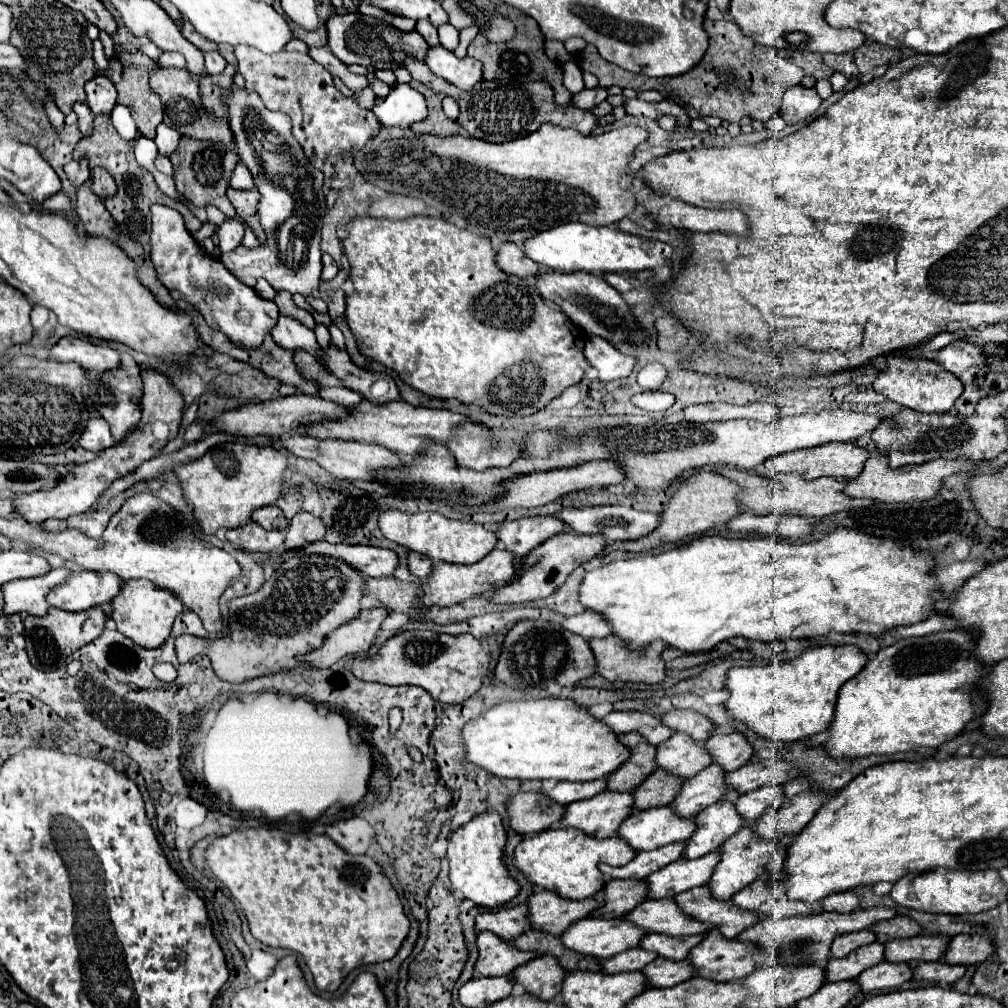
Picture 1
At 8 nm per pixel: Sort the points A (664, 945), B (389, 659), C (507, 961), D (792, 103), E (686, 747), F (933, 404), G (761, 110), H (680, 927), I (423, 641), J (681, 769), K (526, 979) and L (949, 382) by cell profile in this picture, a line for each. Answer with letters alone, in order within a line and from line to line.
A
B I
C
D
E J
F L
G
H
K

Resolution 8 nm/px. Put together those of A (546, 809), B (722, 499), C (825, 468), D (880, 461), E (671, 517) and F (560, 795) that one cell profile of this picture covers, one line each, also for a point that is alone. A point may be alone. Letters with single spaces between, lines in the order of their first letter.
A
B E
C
D
F

